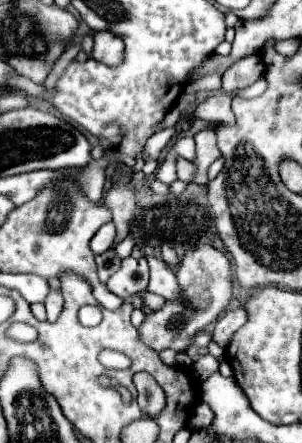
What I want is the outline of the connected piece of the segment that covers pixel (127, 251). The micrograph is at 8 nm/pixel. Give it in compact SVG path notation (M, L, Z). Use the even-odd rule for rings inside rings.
M128 235L120 243L116 245L115 247L116 254L118 254L118 257L121 260L123 260L130 256L134 246L135 246L134 239L131 237L131 235Z

